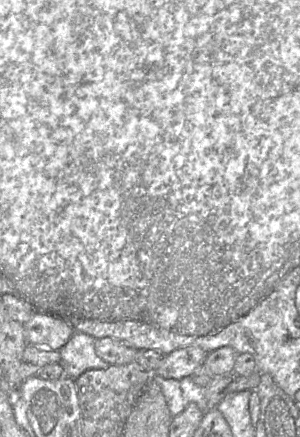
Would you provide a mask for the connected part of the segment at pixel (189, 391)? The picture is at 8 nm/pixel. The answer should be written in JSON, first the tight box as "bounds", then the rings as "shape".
{"bounds":[152,374,211,417],"shape":[[[152,374],[159,384],[172,417],[180,414],[188,404],[195,403],[203,412],[211,409],[204,394],[204,389],[187,376],[182,379],[166,379]]]}

